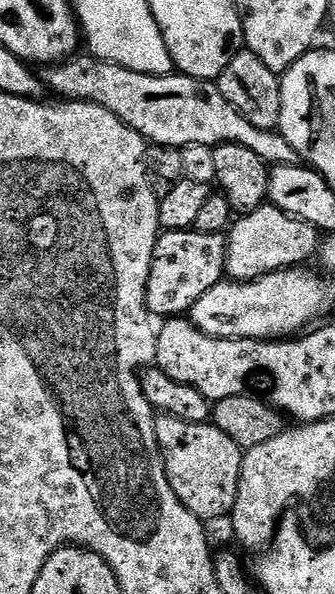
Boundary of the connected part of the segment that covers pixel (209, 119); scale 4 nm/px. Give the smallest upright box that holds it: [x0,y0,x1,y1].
[43,55,298,167]

